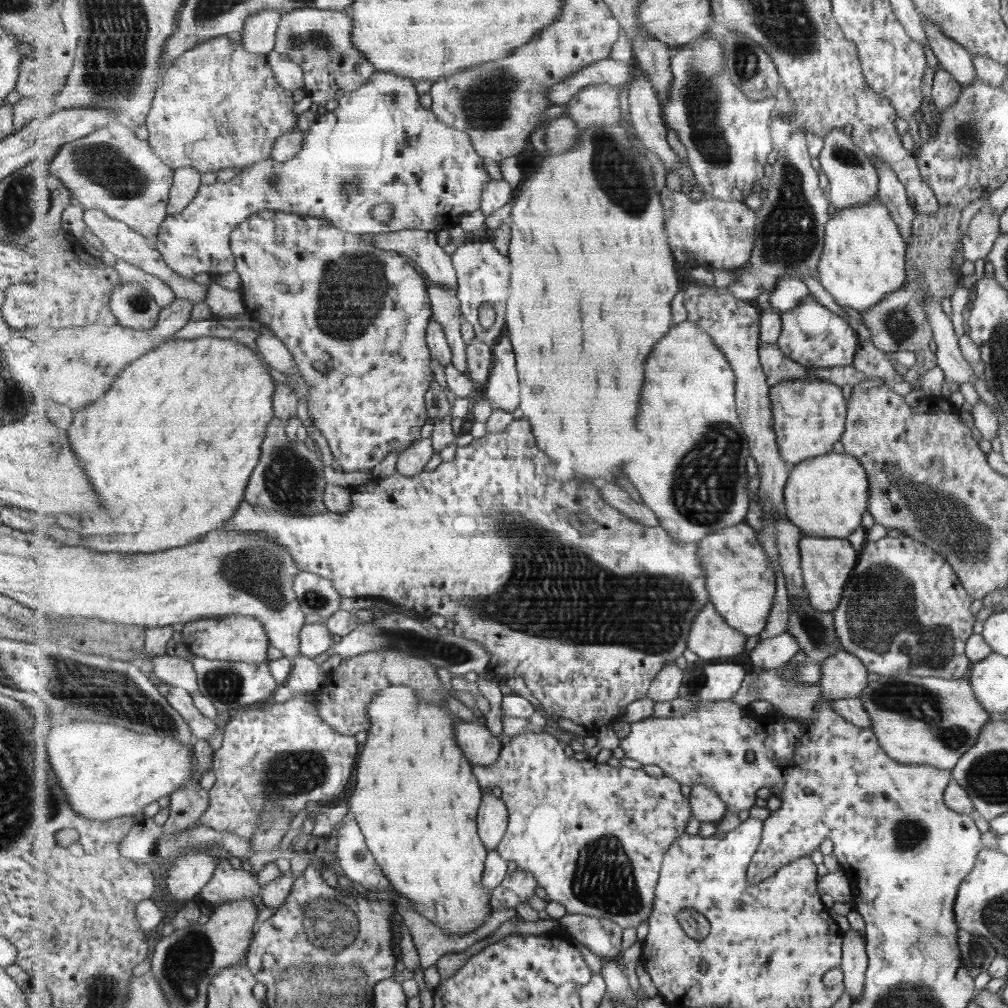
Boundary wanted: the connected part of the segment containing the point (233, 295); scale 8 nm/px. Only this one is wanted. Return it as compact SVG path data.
M215 282L209 286L205 301L215 317L232 318L248 310L241 289L228 290Z

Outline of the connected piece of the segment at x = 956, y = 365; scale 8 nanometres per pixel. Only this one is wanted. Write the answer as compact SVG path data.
M924 298L922 302L928 318L928 325L932 330L932 340L937 346L935 356L937 367L942 370L943 383L940 395L949 397L949 385L956 382L957 385L967 383L972 385L979 400L991 408L1000 410L998 398L987 389L983 376L977 376L969 363L962 357L958 347L958 338L953 331L950 319L941 311L939 303L932 302L930 298Z

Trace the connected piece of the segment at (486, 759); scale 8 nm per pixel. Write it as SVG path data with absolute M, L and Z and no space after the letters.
M458 720L455 737L473 765L491 766L498 761L503 745L485 725Z

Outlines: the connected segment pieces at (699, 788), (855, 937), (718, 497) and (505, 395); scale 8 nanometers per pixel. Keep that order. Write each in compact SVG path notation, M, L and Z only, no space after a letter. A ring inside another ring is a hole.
M697 783L692 786L690 801L693 816L702 823L718 823L728 810L728 804L722 796L704 784Z
M850 928L845 932L843 945L843 960L845 990L851 993L854 1002L862 997L866 972L870 965L870 955L867 952L867 939L860 930Z
M687 320L681 324L675 324L667 332L663 342L659 342L659 346L655 346L653 354L649 354L645 374L647 374L647 384L643 388L643 400L641 400L641 412L639 412L639 430L645 430L643 436L649 438L649 446L643 446L645 452L639 454L639 456L645 456L643 462L639 462L637 458L627 462L625 474L627 474L629 466L631 466L631 482L637 486L637 490L643 496L643 500L647 502L647 506L657 515L660 525L677 542L698 543L710 534L715 534L717 531L745 522L750 509L750 502L752 501L750 491L747 489L747 484L749 484L747 461L751 456L750 438L745 434L742 419L738 413L736 374L726 354L718 347L718 344L707 331L704 331L695 321Z
M507 333L492 347L494 365L485 385L485 397L494 410L515 412L520 406L520 376L513 344Z

